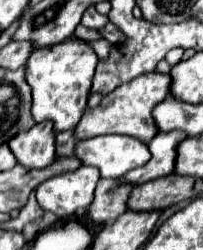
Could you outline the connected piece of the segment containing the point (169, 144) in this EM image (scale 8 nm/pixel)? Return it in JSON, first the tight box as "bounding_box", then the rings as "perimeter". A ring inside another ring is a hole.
{"bounding_box":[121,130,187,184],"perimeter":[[[171,130],[167,134],[157,134],[151,144],[149,144],[149,152],[151,152],[151,160],[145,166],[139,166],[135,170],[131,170],[129,174],[125,174],[121,178],[121,182],[133,182],[133,184],[143,184],[149,182],[153,178],[159,176],[167,176],[173,172],[175,168],[175,158],[177,158],[177,146],[179,142],[183,142],[187,138],[187,134],[179,132],[179,130]]]}

